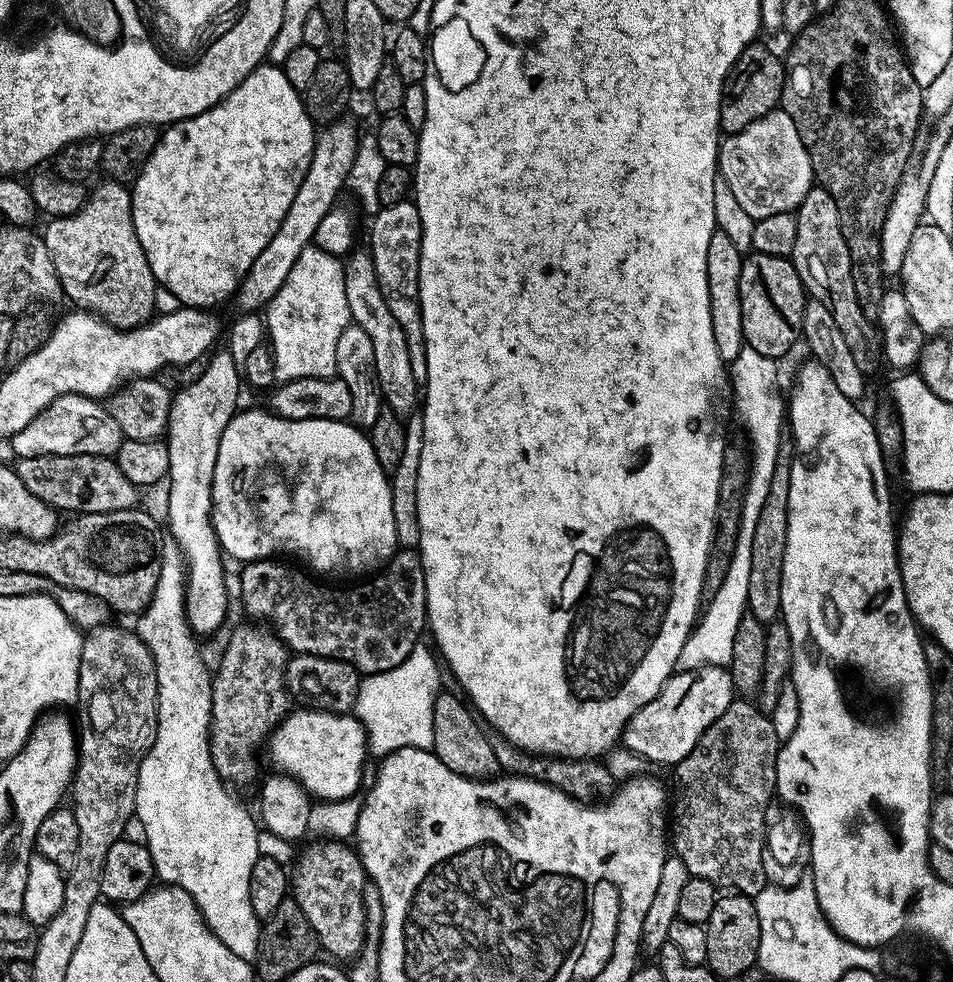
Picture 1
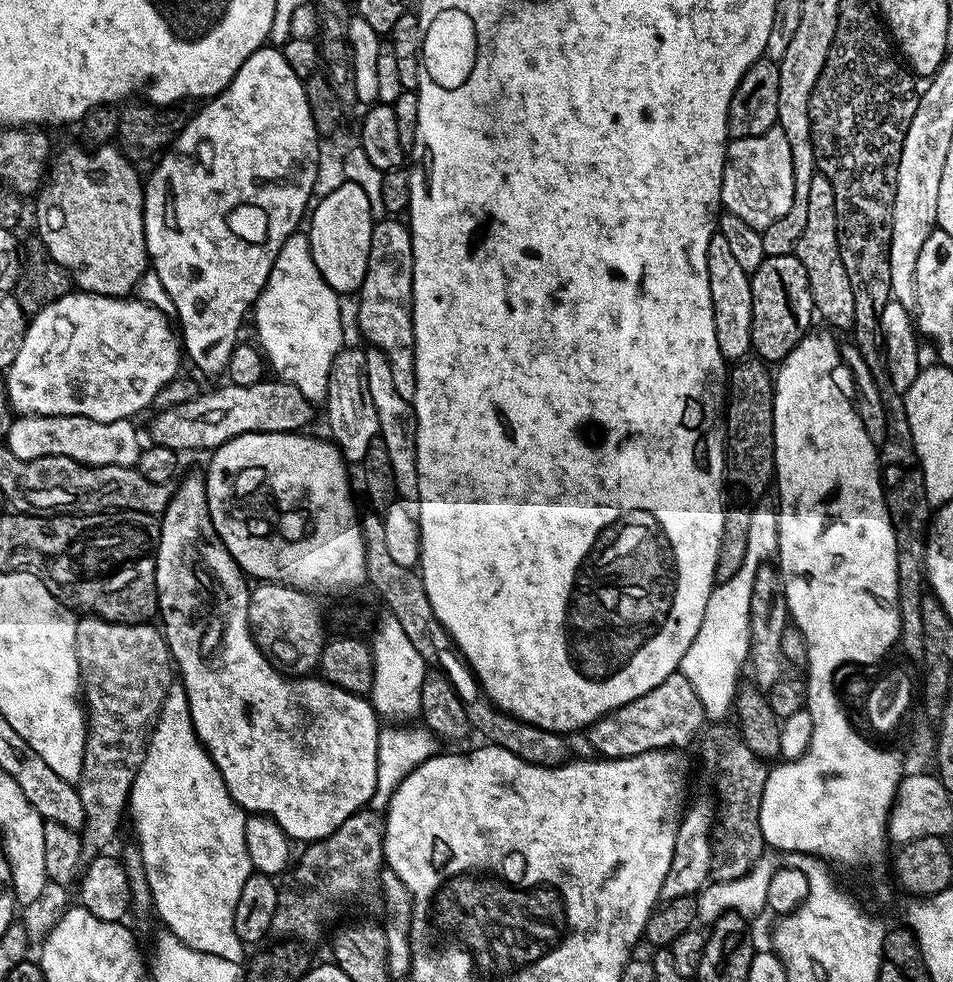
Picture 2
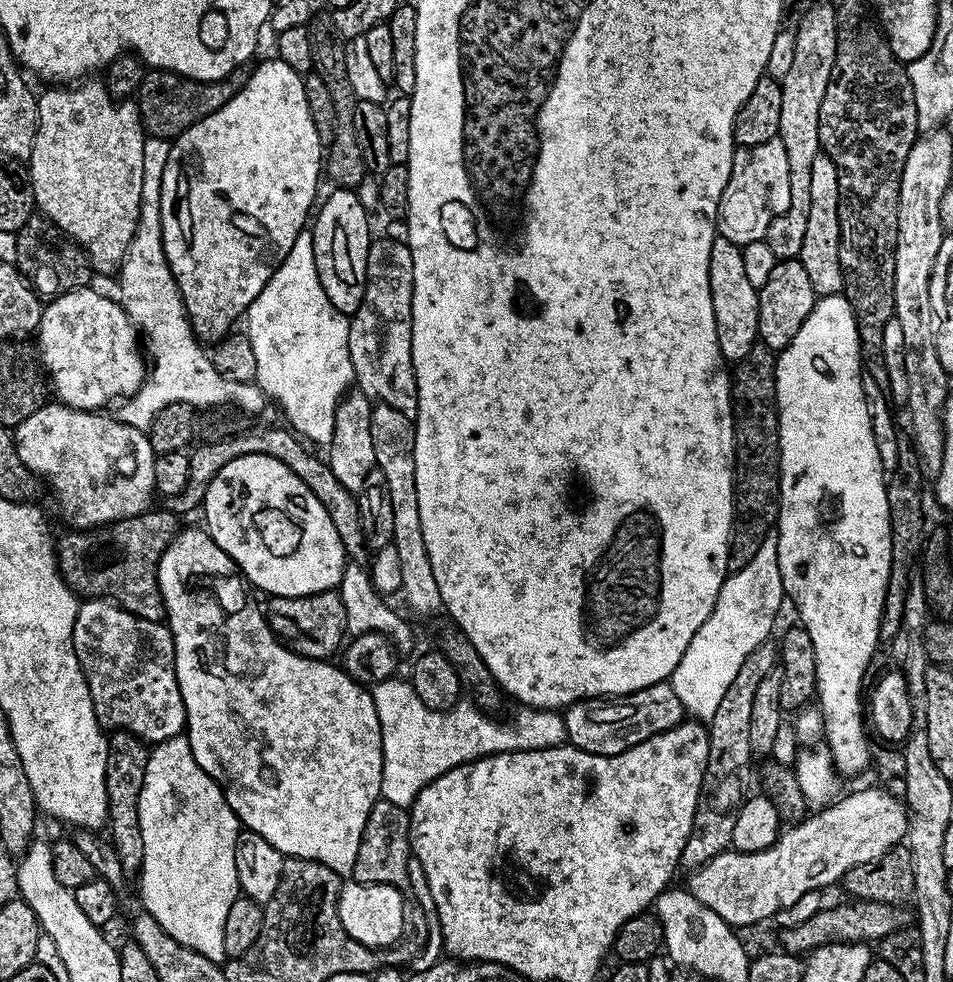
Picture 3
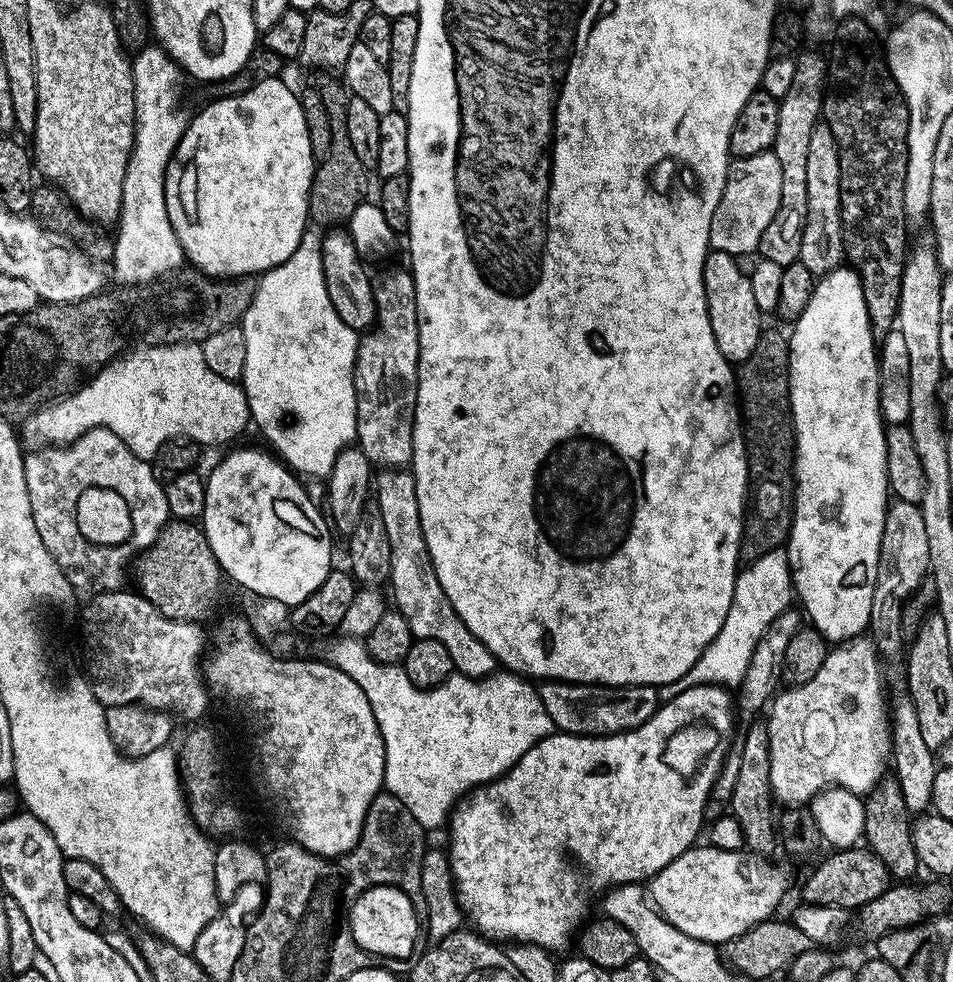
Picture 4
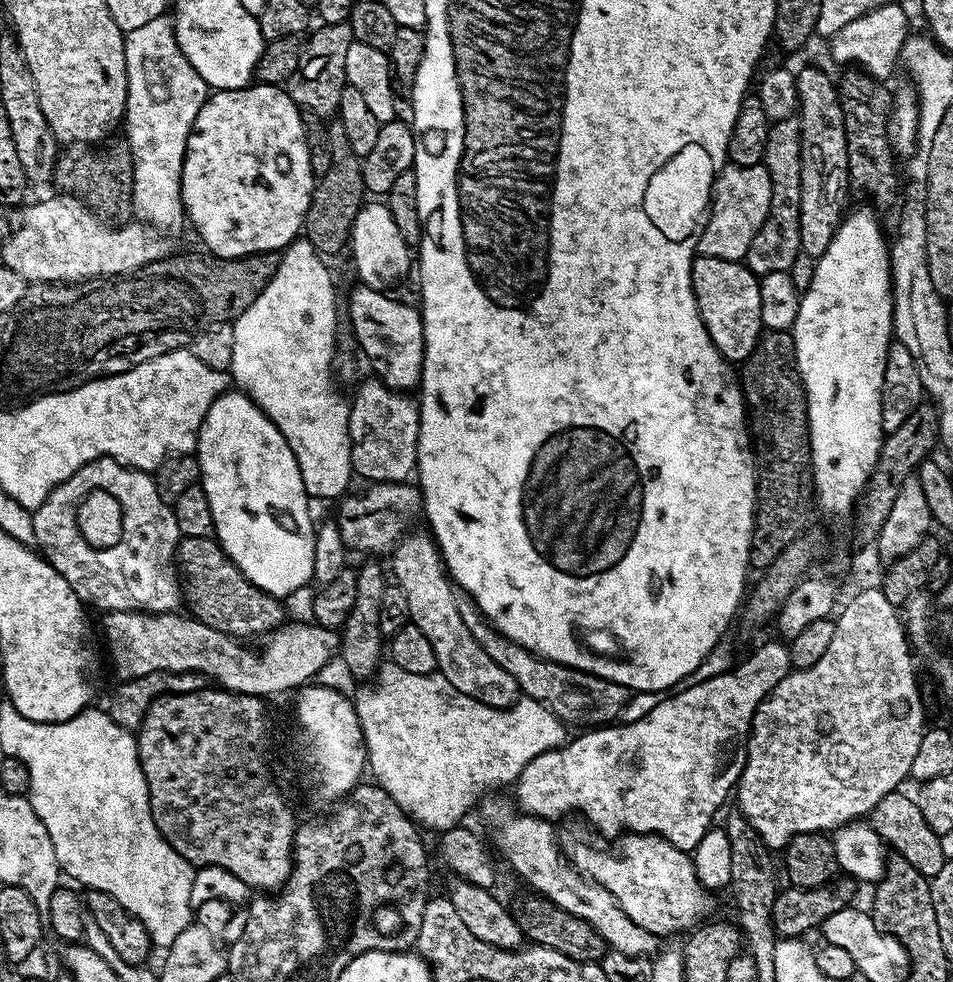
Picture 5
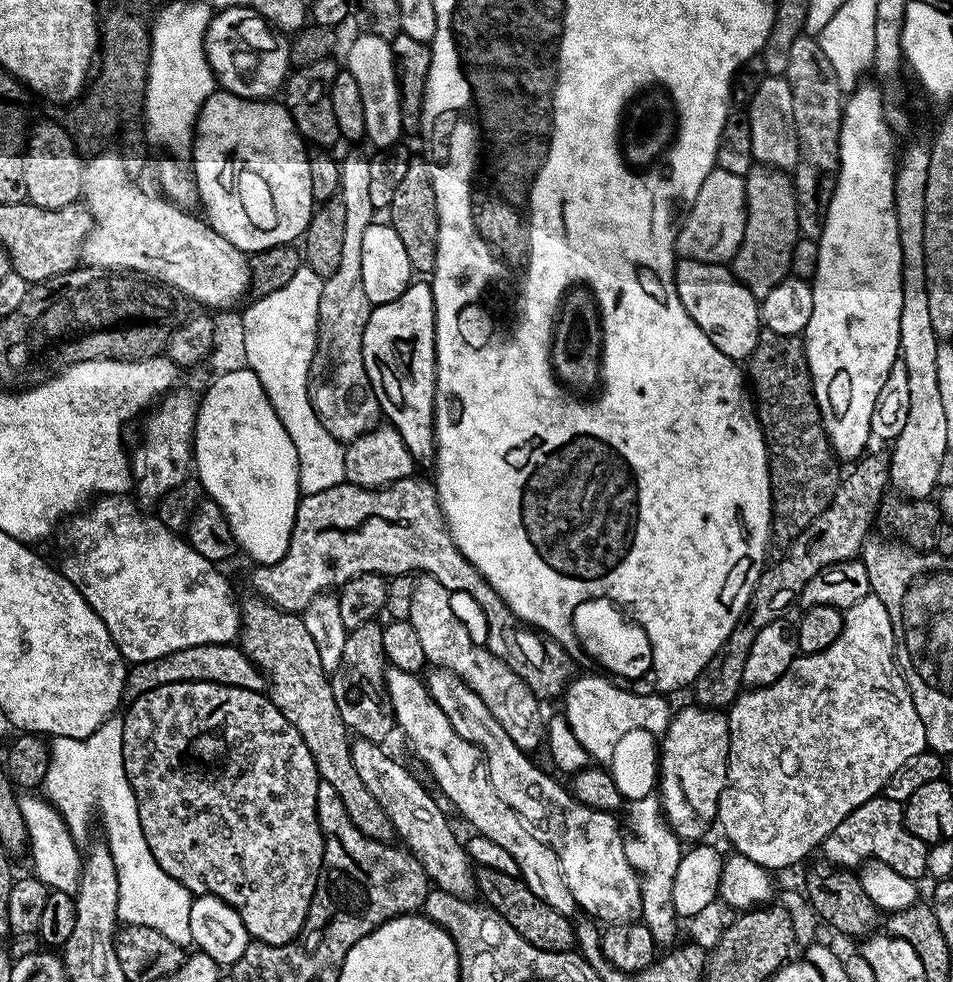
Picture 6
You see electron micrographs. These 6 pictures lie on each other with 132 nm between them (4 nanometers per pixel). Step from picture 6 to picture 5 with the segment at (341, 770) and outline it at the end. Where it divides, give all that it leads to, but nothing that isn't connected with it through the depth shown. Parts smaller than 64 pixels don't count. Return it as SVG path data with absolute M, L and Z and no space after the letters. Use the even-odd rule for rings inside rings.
M215 538L181 539L176 547L176 567L182 581L182 596L187 611L206 626L227 636L235 636L241 642L251 641L251 636L267 637L285 623L284 608L277 597L263 592L238 570Z

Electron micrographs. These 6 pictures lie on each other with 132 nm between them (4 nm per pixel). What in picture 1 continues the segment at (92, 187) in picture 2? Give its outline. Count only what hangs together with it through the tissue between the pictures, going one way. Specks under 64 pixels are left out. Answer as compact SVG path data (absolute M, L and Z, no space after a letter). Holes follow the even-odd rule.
M117 180L103 183L89 191L88 201L73 216L49 219L42 235L63 295L69 296L77 309L102 317L121 330L138 328L153 319L158 285L134 230L131 191Z

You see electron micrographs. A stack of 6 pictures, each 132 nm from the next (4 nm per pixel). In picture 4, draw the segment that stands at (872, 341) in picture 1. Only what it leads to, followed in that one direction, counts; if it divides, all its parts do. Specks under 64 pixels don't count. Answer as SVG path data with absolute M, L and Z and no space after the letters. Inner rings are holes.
M821 122L810 133L806 161L806 226L802 230L802 250L798 262L810 270L813 278L819 278L841 267L845 260L840 221L840 155L830 126Z

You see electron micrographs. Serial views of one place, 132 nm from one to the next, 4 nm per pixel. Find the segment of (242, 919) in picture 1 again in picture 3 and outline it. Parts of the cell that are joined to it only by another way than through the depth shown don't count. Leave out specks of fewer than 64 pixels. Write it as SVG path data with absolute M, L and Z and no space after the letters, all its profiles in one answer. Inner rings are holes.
M187 735L172 736L149 751L136 814L140 823L144 855L138 872L143 911L152 915L158 926L182 946L189 947L212 961L223 961L224 952L226 956L224 927L228 921L230 906L234 906L242 892L235 860L235 842L242 825L234 810L230 810L225 802L224 792L219 784L197 769Z

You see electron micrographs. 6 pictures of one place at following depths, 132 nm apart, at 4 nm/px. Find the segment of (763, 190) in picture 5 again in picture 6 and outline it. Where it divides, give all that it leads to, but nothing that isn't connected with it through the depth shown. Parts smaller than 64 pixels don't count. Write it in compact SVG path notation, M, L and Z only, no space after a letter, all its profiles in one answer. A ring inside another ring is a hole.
M713 168L711 174L702 182L698 194L690 202L692 208L679 225L676 233L676 251L683 259L724 264L736 255L738 246L744 241L744 227L750 196L744 189L745 177L730 174L730 170Z

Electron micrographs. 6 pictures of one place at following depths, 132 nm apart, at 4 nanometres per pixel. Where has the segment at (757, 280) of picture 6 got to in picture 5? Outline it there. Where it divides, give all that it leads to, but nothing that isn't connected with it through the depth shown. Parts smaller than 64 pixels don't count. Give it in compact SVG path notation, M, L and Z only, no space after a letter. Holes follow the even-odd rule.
M796 118L775 121L769 127L766 150L762 161L770 174L772 193L766 222L754 234L746 257L749 270L756 277L791 272L794 258L800 253L800 207L802 206L802 146L800 145L800 121Z

